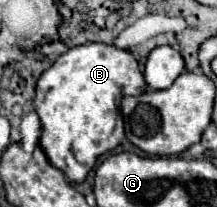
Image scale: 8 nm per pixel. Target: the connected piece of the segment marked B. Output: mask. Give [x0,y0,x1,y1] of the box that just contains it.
[34,44,146,184]

